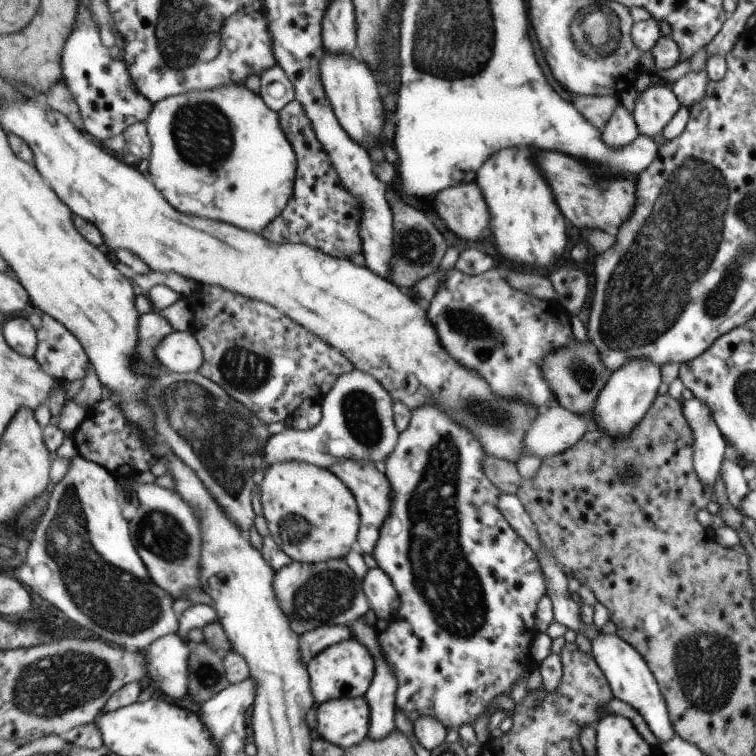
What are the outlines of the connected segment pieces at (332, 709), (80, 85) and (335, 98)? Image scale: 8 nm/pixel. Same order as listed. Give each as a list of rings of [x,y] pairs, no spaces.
[[[343,697],[318,703],[316,731],[331,744],[346,749],[361,743],[370,727],[370,708],[363,697]]]
[[[79,4],[77,24],[62,52],[62,80],[75,96],[85,122],[86,132],[95,140],[113,138],[123,134],[135,122],[145,122],[154,103],[138,92],[125,60],[113,58],[109,47],[101,42],[99,24],[90,8]]]
[[[324,52],[323,60],[319,60],[319,76],[322,77],[323,88],[333,106],[334,115],[345,129],[347,136],[350,136],[355,144],[362,146],[363,150],[379,148],[381,146],[379,136],[381,136],[381,124],[383,124],[383,108],[381,108],[375,80],[373,80],[371,72],[367,70],[365,63],[361,64],[347,54]]]

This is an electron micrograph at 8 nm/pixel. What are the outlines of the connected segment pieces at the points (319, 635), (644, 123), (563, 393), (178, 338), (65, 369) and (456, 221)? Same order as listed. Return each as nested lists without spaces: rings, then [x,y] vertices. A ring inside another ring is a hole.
[[[321,626],[298,636],[299,656],[306,665],[312,657],[317,656],[332,644],[352,636],[349,626]]]
[[[655,84],[643,90],[641,94],[636,93],[633,105],[633,116],[638,134],[653,138],[661,136],[663,128],[669,123],[680,104],[674,92],[663,84]]]
[[[575,339],[575,344],[547,354],[539,366],[543,380],[551,388],[558,405],[575,414],[587,414],[597,402],[598,394],[607,382],[603,376],[607,368],[599,362],[599,352],[589,340],[582,343]]]
[[[192,331],[173,332],[161,340],[155,351],[159,364],[171,373],[198,372],[205,360],[203,349]]]
[[[43,314],[42,325],[37,332],[39,346],[35,358],[47,374],[70,387],[87,376],[89,358],[81,342],[61,322]]]
[[[474,181],[459,182],[433,195],[435,212],[457,238],[481,240],[487,230],[487,206]]]

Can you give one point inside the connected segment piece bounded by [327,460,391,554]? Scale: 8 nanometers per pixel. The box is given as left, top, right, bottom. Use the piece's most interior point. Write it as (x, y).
(367, 483)

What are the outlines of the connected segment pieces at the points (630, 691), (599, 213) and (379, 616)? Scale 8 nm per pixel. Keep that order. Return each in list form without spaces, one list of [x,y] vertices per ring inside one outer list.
[[[597,630],[595,638],[590,640],[590,645],[590,654],[593,656],[597,668],[603,672],[603,676],[609,684],[611,696],[625,702],[627,706],[631,706],[643,718],[643,722],[647,724],[647,728],[657,738],[659,744],[671,740],[675,734],[668,717],[665,701],[653,674],[647,668],[645,660],[641,658],[641,654],[635,648],[631,648],[625,640],[621,640],[616,633],[603,634]]]
[[[535,152],[535,164],[539,164],[539,172],[547,176],[547,186],[555,200],[559,200],[559,208],[563,208],[563,216],[571,220],[577,228],[599,228],[605,230],[609,226],[619,226],[621,222],[629,220],[633,200],[635,200],[635,181],[623,176],[613,178],[595,178],[585,166],[585,162],[577,162],[569,156],[555,154],[555,152]]]
[[[379,567],[367,569],[361,584],[363,596],[367,598],[367,604],[371,612],[375,612],[377,623],[381,620],[392,619],[399,610],[399,596],[395,592],[389,576]]]

